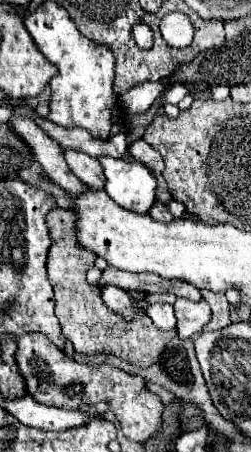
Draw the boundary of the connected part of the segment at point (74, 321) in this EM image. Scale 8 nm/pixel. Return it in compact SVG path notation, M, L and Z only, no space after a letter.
M58 206L50 210L50 214L46 216L46 226L52 238L50 254L46 260L46 270L48 270L48 278L56 294L56 316L60 320L62 334L68 338L68 342L72 342L74 350L82 354L104 352L104 354L120 356L122 360L136 364L136 366L156 364L166 342L174 338L176 332L174 330L166 332L166 330L156 328L146 314L138 316L132 322L126 322L102 304L100 290L86 282L86 272L94 266L96 254L76 244L74 222L76 222L74 212L66 208L58 208Z

